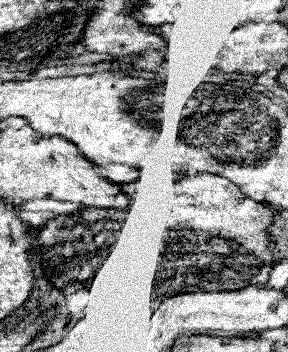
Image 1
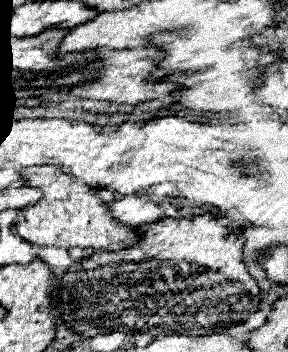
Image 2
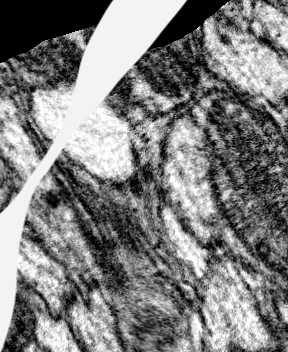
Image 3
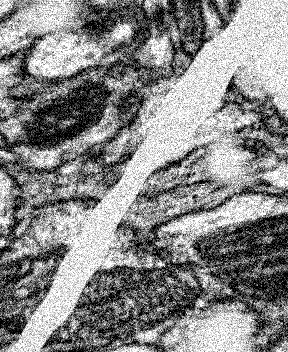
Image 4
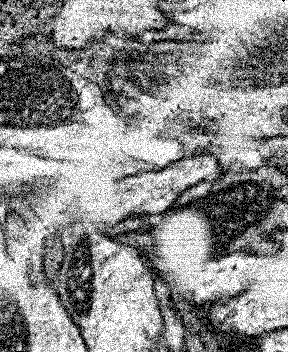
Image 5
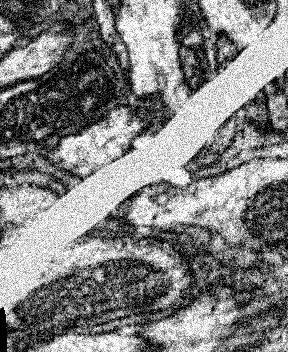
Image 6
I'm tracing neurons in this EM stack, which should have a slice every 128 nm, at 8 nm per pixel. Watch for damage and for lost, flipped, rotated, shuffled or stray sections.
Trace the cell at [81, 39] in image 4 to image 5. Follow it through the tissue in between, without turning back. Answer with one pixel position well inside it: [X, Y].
[204, 280]

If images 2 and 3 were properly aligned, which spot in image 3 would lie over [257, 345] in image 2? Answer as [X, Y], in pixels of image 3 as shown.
[247, 69]

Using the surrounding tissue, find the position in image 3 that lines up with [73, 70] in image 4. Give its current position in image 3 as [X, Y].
[79, 289]

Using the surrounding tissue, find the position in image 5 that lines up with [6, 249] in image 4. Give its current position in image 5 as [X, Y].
[281, 97]

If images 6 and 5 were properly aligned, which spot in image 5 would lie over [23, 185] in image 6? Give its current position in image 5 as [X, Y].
[284, 138]

